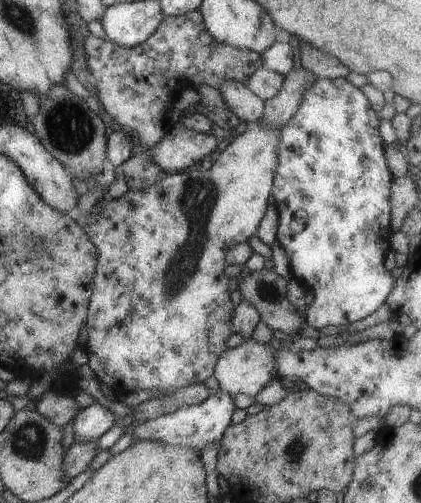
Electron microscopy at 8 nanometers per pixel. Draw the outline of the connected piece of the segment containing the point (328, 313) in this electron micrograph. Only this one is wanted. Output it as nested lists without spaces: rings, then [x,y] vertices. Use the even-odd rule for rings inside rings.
[[[335,77],[332,79],[319,79],[313,81],[313,84],[306,89],[302,96],[301,104],[293,113],[293,116],[280,128],[278,136],[278,147],[276,148],[278,165],[275,169],[275,176],[272,180],[271,194],[274,196],[274,204],[278,212],[278,223],[276,228],[276,240],[283,248],[286,257],[288,258],[289,273],[298,284],[304,289],[313,293],[311,304],[306,307],[304,320],[305,324],[312,328],[318,329],[323,326],[343,326],[361,320],[374,310],[377,310],[389,292],[394,287],[394,278],[391,273],[383,267],[383,259],[386,253],[391,250],[389,238],[393,233],[390,230],[390,184],[392,174],[386,165],[383,144],[378,131],[378,118],[376,111],[372,109],[367,98],[365,98],[362,89],[353,87],[346,79]],[[297,210],[303,210],[305,214],[305,224],[303,230],[297,234],[289,230],[289,222],[293,218],[293,214]]]

